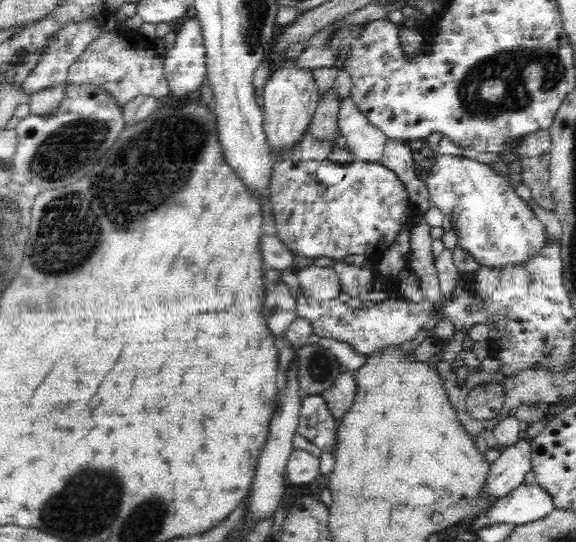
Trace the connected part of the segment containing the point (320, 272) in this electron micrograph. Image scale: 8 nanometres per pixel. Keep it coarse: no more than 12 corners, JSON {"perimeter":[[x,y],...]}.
{"perimeter":[[311,265],[296,272],[300,292],[318,300],[341,294],[332,267]]}

